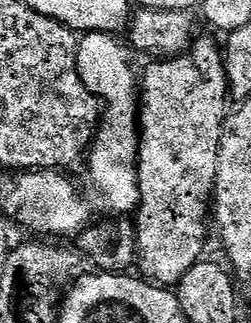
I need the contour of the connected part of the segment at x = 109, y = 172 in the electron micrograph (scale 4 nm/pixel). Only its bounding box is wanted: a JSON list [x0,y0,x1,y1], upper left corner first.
[78,31,140,217]

